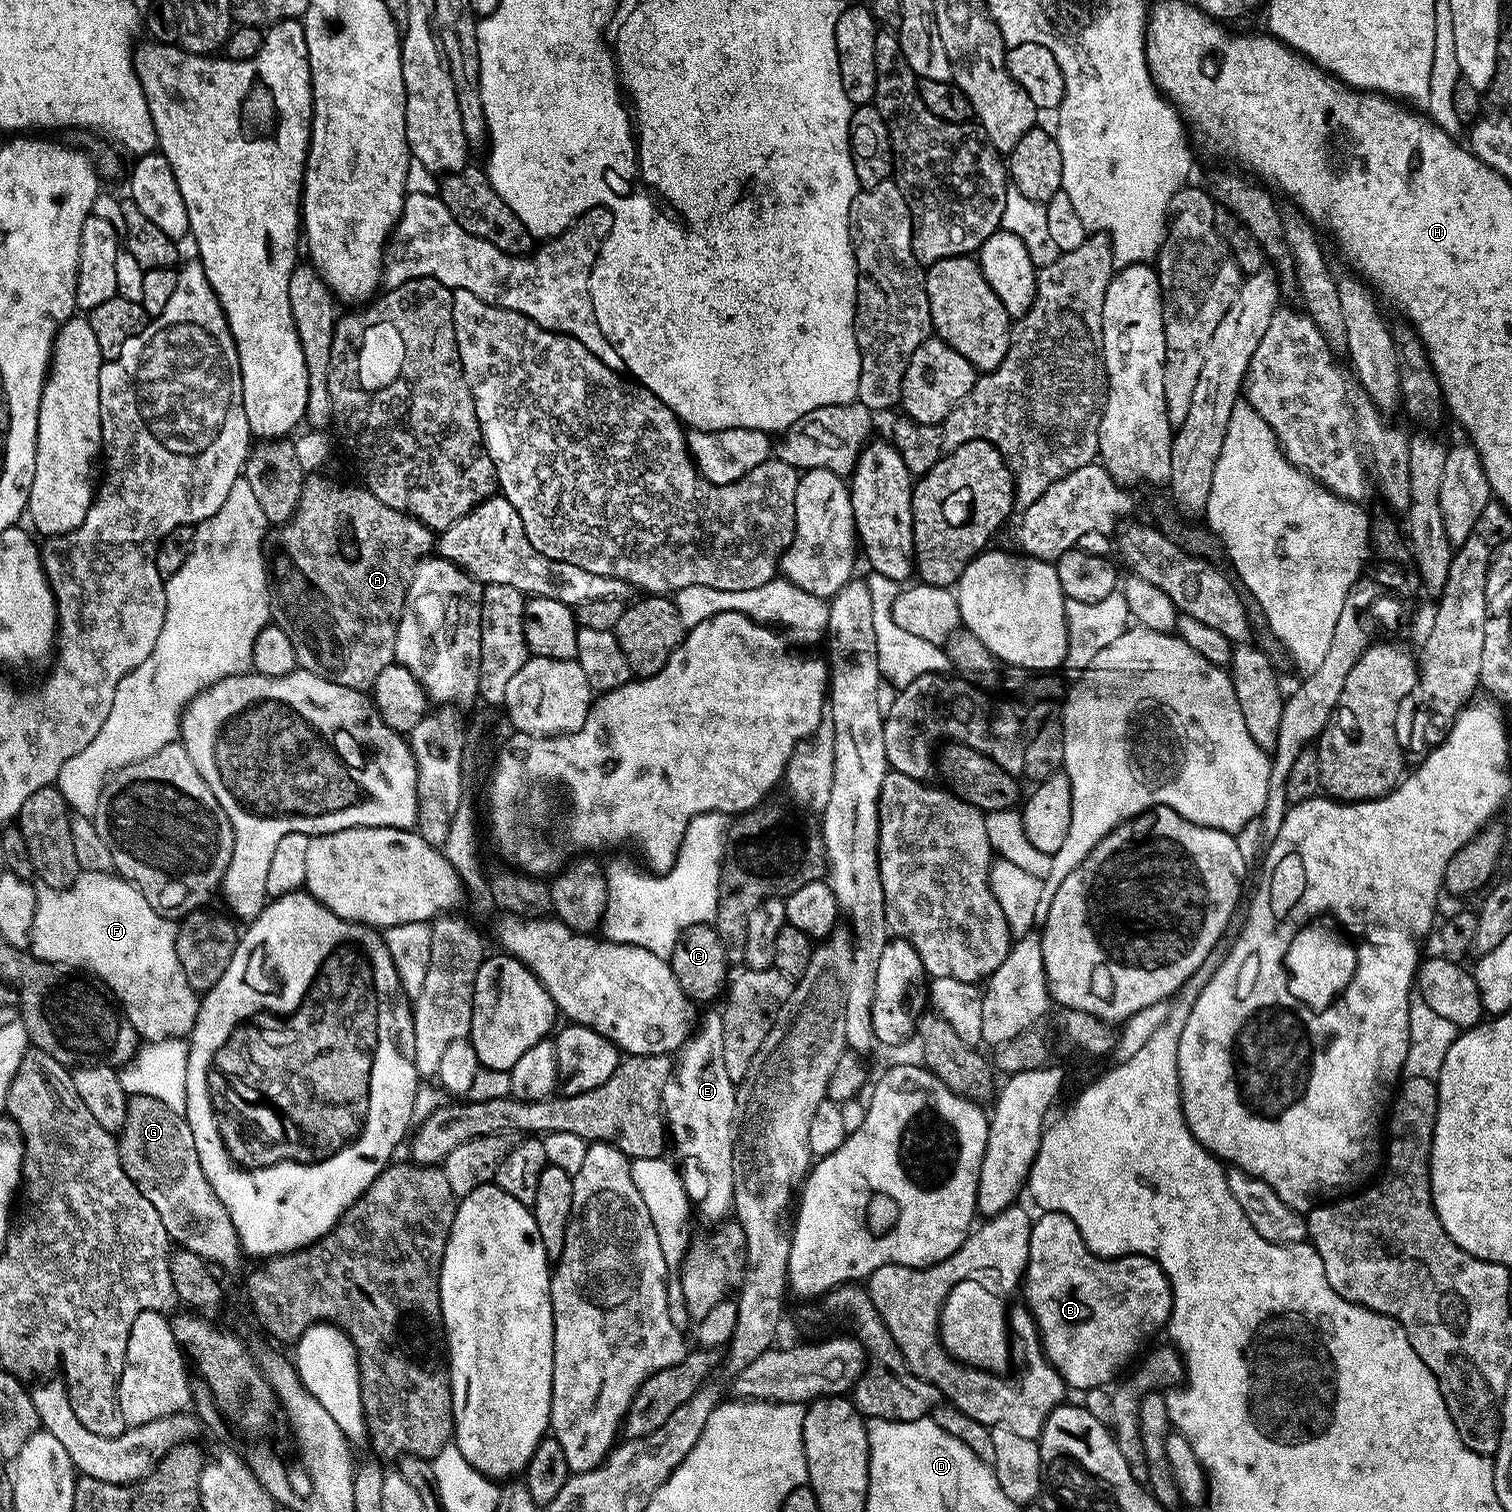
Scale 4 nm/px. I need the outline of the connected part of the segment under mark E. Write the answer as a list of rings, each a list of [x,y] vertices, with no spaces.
[[[706,1013],[704,1028],[699,1028],[681,1045],[675,1057],[674,1078],[662,1090],[661,1106],[666,1136],[671,1147],[672,1144],[676,1147],[675,1159],[689,1205],[706,1223],[719,1225],[734,1212],[736,1084],[726,1074],[726,1062],[722,1058],[721,1013]]]

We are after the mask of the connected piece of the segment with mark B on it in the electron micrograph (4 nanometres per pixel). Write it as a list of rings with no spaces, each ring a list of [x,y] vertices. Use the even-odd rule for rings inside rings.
[[[1041,1211],[1032,1222],[1032,1233],[1030,1234],[1030,1248],[1028,1250],[1028,1265],[1024,1267],[1022,1277],[1022,1289],[1024,1288],[1024,1300],[1028,1303],[1028,1308],[1032,1311],[1032,1316],[1036,1319],[1036,1328],[1040,1331],[1039,1347],[1043,1348],[1045,1358],[1052,1363],[1054,1370],[1063,1378],[1065,1385],[1069,1389],[1080,1388],[1103,1388],[1111,1385],[1117,1379],[1116,1372],[1120,1372],[1136,1356],[1136,1351],[1140,1348],[1143,1340],[1148,1340],[1156,1331],[1163,1329],[1167,1325],[1172,1313],[1172,1287],[1168,1281],[1168,1276],[1162,1270],[1158,1261],[1152,1260],[1149,1256],[1114,1256],[1105,1258],[1095,1256],[1086,1246],[1082,1234],[1078,1234],[1078,1226],[1066,1214],[1061,1212]]]

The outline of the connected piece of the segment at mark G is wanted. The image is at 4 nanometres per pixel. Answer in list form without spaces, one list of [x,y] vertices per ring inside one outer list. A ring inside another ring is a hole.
[[[133,1096],[128,1101],[124,1127],[118,1132],[118,1143],[120,1161],[126,1174],[136,1182],[140,1193],[146,1198],[150,1198],[150,1206],[154,1206],[154,1210],[158,1210],[158,1214],[162,1218],[162,1226],[166,1226],[169,1237],[175,1243],[177,1240],[177,1245],[200,1255],[212,1266],[221,1264],[224,1268],[238,1267],[242,1249],[238,1234],[234,1230],[234,1222],[230,1218],[226,1206],[218,1198],[218,1194],[214,1194],[214,1190],[202,1170],[200,1155],[198,1150],[194,1150],[194,1134],[183,1115],[170,1110],[170,1106],[149,1096]]]

